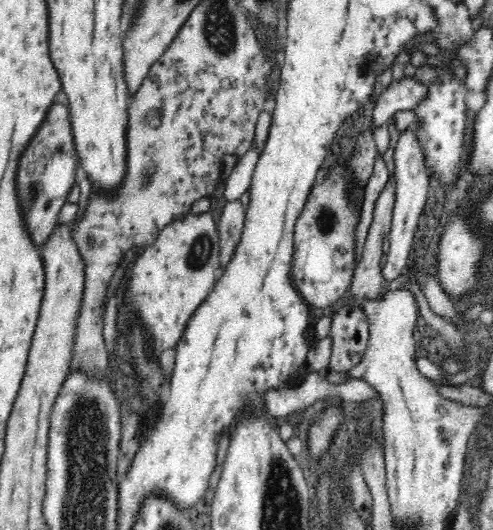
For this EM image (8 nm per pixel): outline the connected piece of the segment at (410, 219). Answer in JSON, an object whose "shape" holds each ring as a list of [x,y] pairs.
{"shape":[[[408,129],[400,133],[394,147],[393,159],[395,163],[395,201],[388,237],[389,247],[386,249],[386,265],[381,269],[383,279],[386,279],[387,283],[402,276],[402,269],[406,267],[406,261],[408,261],[414,242],[414,231],[416,231],[418,219],[423,213],[422,209],[426,208],[429,203],[428,195],[430,195],[430,179],[424,168],[424,154],[422,154],[422,148],[412,130]]]}

